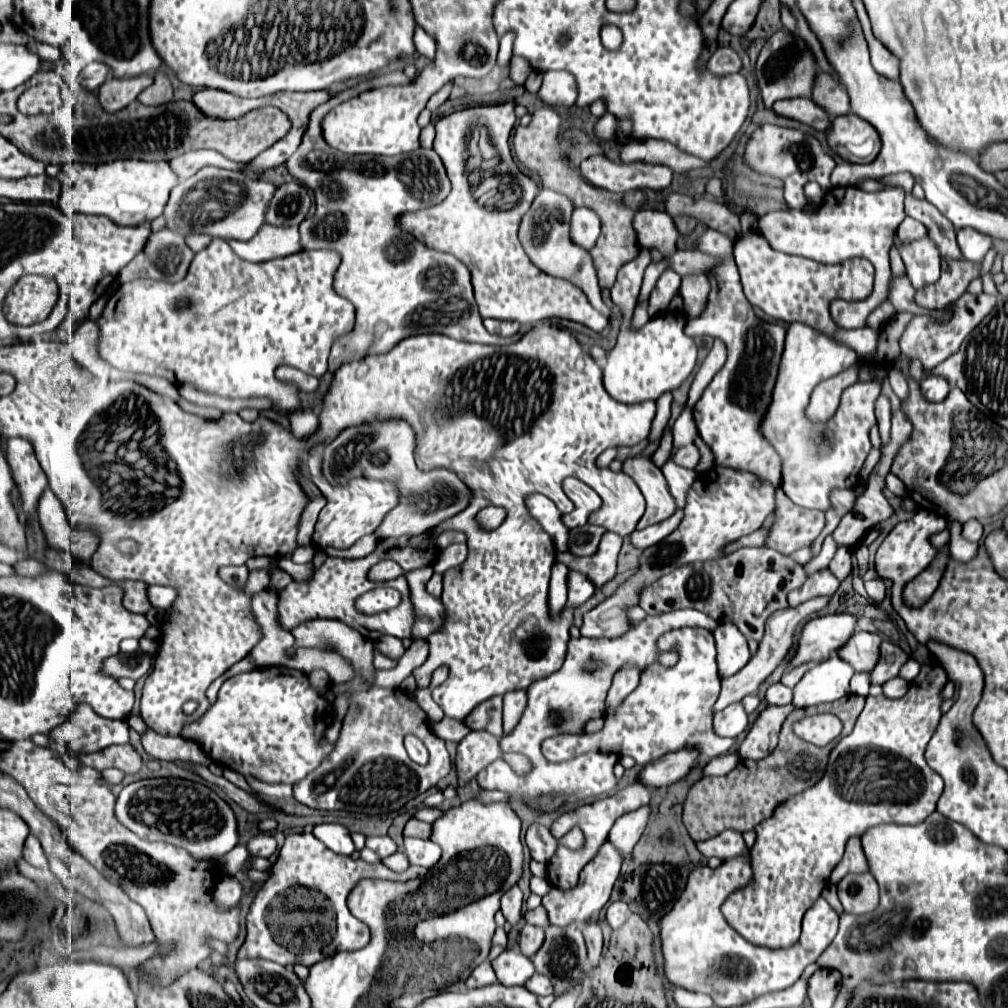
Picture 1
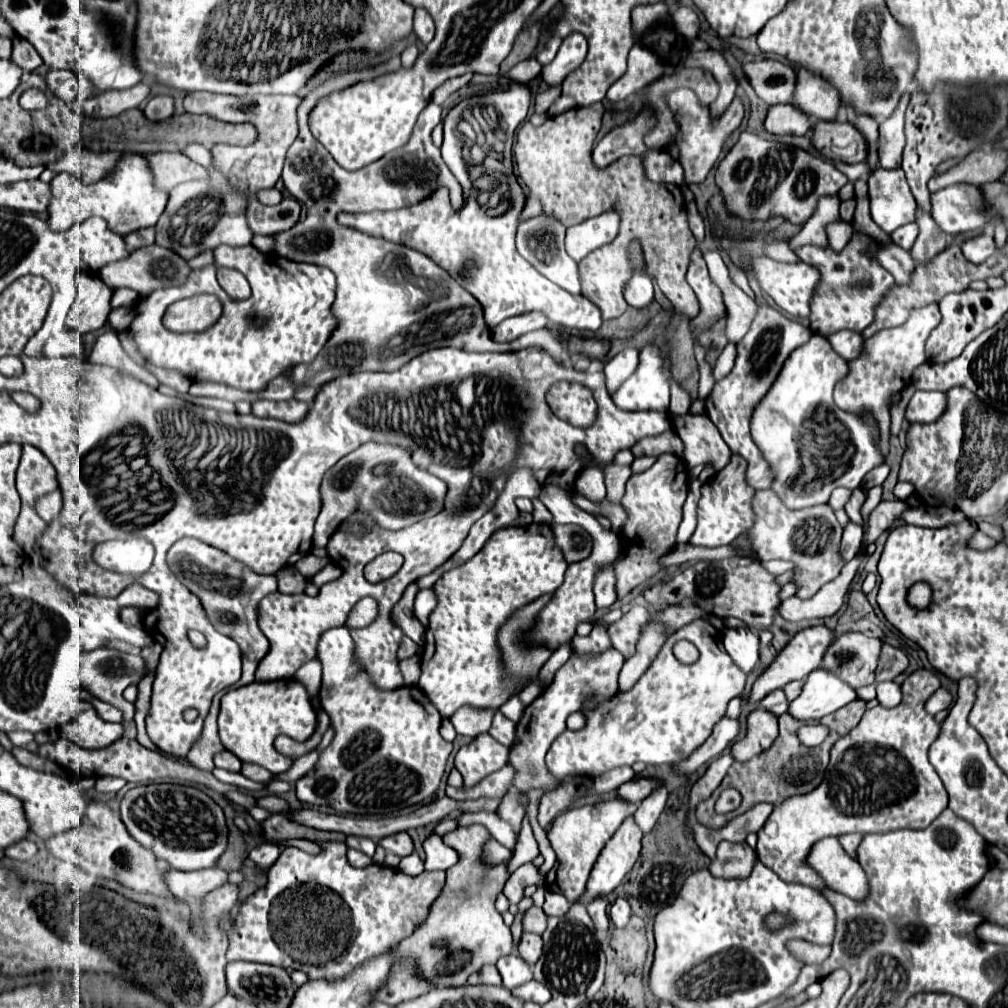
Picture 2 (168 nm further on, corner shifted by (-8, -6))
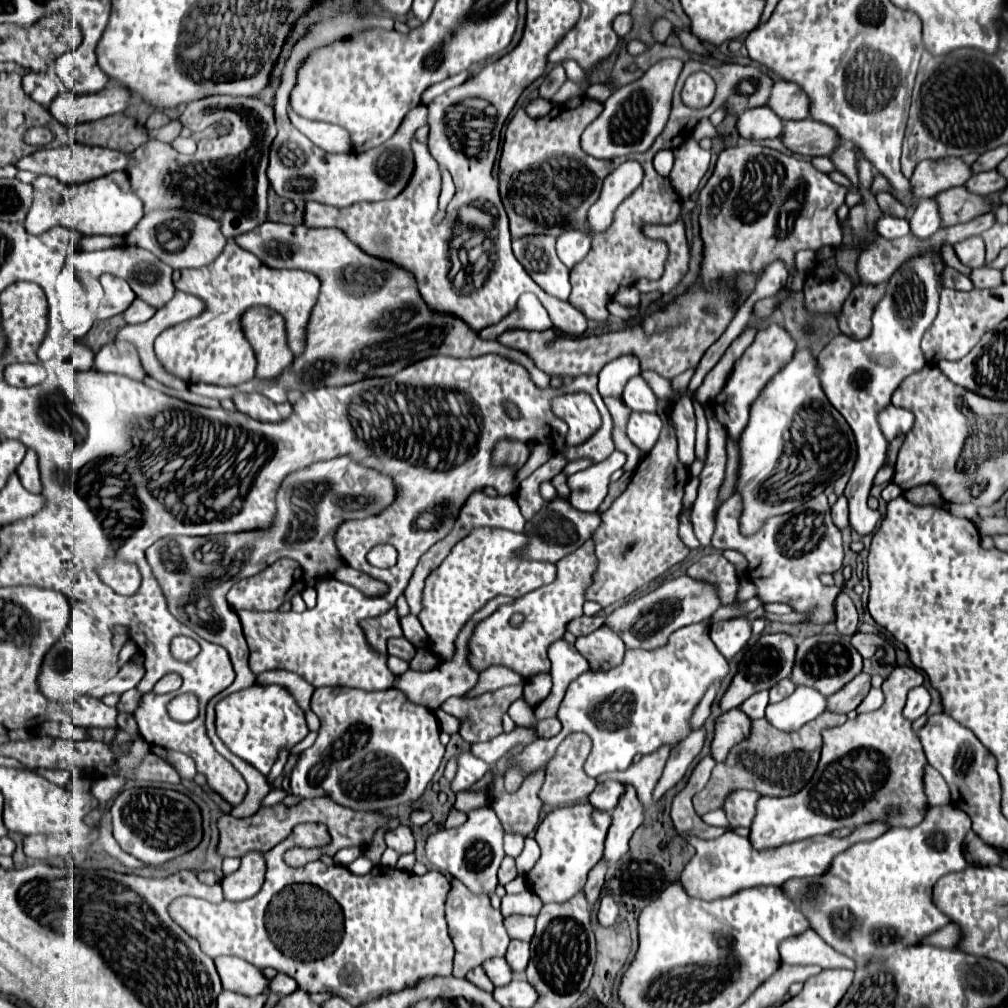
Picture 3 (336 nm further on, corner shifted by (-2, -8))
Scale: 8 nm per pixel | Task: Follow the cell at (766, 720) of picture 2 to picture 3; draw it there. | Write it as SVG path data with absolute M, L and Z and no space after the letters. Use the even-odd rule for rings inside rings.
M740 708L724 712L716 720L716 726L714 726L714 740L712 740L712 746L710 746L712 758L716 762L724 762L728 750L736 742L742 742L744 738L748 738L750 724L752 724L752 720Z

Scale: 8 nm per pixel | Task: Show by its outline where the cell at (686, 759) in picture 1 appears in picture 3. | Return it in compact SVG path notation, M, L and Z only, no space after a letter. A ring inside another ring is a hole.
M606 780L602 784L598 784L594 788L594 792L588 796L590 804L596 808L596 810L604 810L604 812L612 812L618 804L618 798L620 794L624 792L624 786L620 782L614 782L614 780Z

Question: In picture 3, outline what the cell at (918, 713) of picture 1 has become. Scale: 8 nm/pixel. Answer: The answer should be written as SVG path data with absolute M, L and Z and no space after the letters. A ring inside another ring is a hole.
M896 666L890 676L884 680L882 684L882 692L884 692L884 704L868 714L860 714L854 720L848 720L842 726L836 728L826 728L822 732L822 758L818 762L818 768L812 776L812 780L798 792L786 798L770 798L770 796L762 796L756 802L756 816L752 820L750 826L750 842L760 850L760 848L776 848L788 842L796 842L796 840L804 840L804 838L812 838L818 834L830 834L836 828L856 828L860 824L866 822L874 822L874 820L884 820L888 818L888 822L892 826L916 826L924 820L926 812L928 812L928 800L924 794L924 766L926 766L926 756L924 750L920 746L918 734L912 730L912 724L906 722L906 718L902 716L902 708L904 708L904 698L908 694L908 690L920 686L924 682L922 674L912 668L912 666ZM888 806L896 808L894 816L888 816Z

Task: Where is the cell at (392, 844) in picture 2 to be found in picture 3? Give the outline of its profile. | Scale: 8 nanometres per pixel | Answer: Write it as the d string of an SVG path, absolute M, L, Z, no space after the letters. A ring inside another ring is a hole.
M400 824L398 828L386 832L384 840L386 840L386 846L394 848L398 854L414 852L414 834L412 834L410 826L402 826Z

